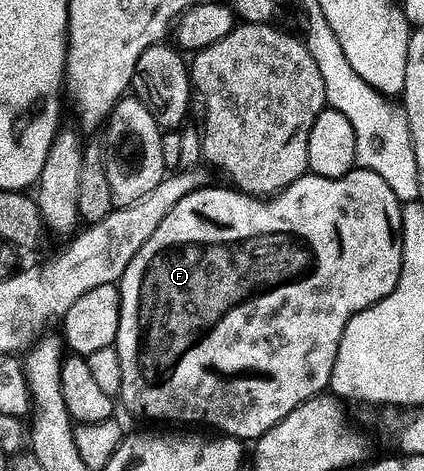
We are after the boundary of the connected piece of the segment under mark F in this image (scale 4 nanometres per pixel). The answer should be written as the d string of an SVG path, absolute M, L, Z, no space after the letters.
M357 168L341 178L323 178L309 172L293 186L282 190L281 194L257 201L260 203L256 206L256 215L244 214L240 218L246 232L236 234L236 226L232 223L231 202L235 200L237 191L232 190L201 188L179 200L121 276L118 283L120 327L115 344L118 360L121 361L118 402L123 409L125 406L130 413L137 414L140 418L149 418L152 422L209 426L212 429L209 431L237 438L244 444L252 444L274 429L280 421L284 421L300 405L323 395L331 387L338 348L350 320L354 320L354 316L370 309L374 304L386 300L386 296L390 296L390 292L398 288L398 280L404 267L404 211L402 203L386 180L372 171Z

